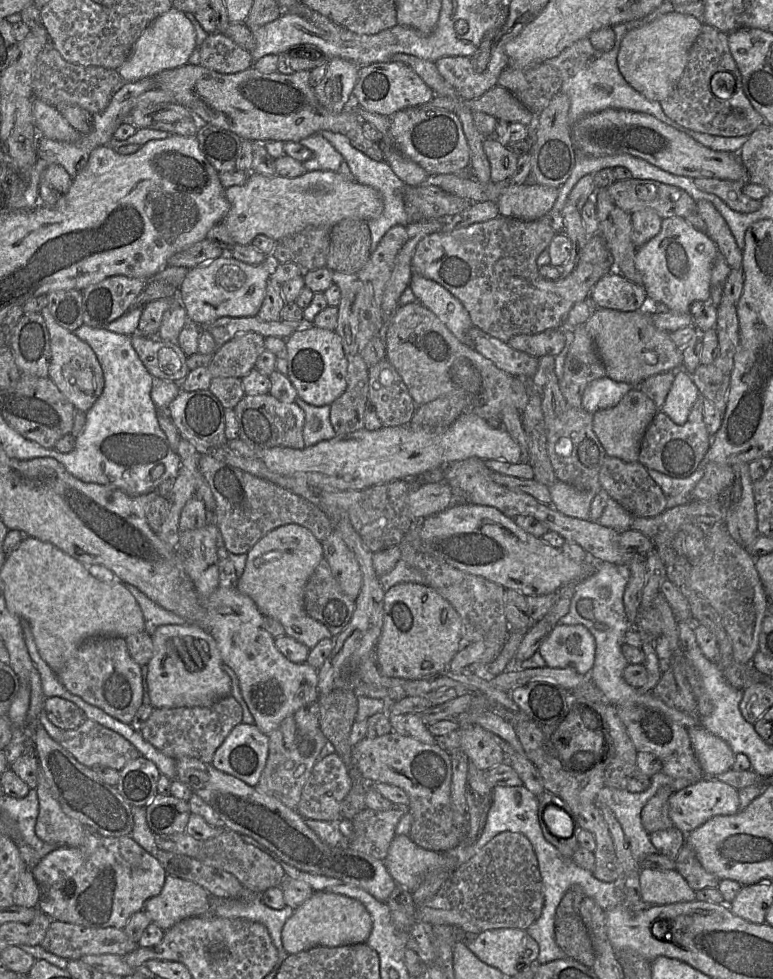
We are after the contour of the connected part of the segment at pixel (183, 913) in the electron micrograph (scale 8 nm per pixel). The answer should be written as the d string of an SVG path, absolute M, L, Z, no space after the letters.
M167 875L160 893L146 901L144 910L152 923L166 931L185 918L212 914L211 895L191 880Z

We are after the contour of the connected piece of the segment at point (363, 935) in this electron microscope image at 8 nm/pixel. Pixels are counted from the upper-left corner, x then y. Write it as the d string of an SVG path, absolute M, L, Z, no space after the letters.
M314 891L285 922L281 939L283 948L290 955L314 946L337 947L365 943L371 930L371 916L361 902L340 894Z

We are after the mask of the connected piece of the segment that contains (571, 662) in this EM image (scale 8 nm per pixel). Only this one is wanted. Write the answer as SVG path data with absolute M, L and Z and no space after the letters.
M557 623L538 649L547 667L574 668L582 675L591 672L595 651L595 638L587 627L561 623Z

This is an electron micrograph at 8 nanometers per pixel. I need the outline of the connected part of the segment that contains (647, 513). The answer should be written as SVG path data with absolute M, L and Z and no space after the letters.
M605 456L603 464L599 472L599 482L608 495L617 501L623 508L625 508L633 517L655 517L663 513L667 509L667 501L661 487L651 478L648 470L640 462L624 462L623 460Z

